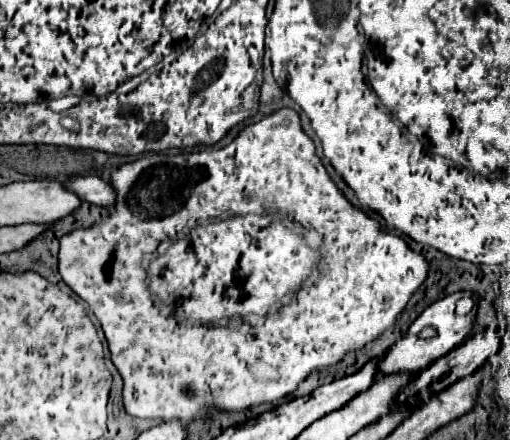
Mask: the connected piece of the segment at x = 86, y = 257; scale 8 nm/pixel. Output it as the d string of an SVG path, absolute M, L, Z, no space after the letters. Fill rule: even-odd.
M279 108L277 112L271 112L269 116L265 116L263 120L245 126L245 128L239 132L239 136L237 136L229 146L225 146L225 148L205 148L205 150L201 150L201 152L189 152L189 154L161 154L161 152L143 153L138 160L135 160L135 162L129 162L129 164L119 166L119 169L111 174L110 184L113 186L117 198L115 198L115 206L109 210L109 216L105 216L103 220L95 222L95 224L89 226L89 228L73 230L73 232L69 232L69 234L65 234L65 236L61 238L61 248L59 248L59 274L61 274L63 282L65 282L65 284L67 284L77 296L81 296L81 298L89 304L89 308L93 310L93 314L95 314L97 320L101 322L101 328L103 328L105 338L107 338L107 342L109 342L111 360L113 360L115 368L119 370L119 374L121 374L121 378L123 378L123 404L125 404L125 410L127 410L127 414L131 414L131 416L135 416L135 418L155 418L155 420L165 420L165 422L167 422L167 420L173 420L173 418L179 418L179 420L183 420L183 422L193 422L193 418L213 418L213 414L217 414L217 412L241 412L241 410L247 410L247 408L251 408L251 406L267 404L267 402L279 400L279 398L283 398L283 396L289 396L289 394L293 394L293 392L299 388L299 384L301 384L311 372L315 372L315 370L323 370L323 368L329 368L329 366L335 366L335 364L341 362L349 352L357 352L357 350L361 350L361 348L365 346L365 340L367 340L367 344L369 344L369 342L373 342L377 336L381 336L383 332L387 332L389 328L393 328L395 322L397 322L397 318L399 318L399 314L405 310L407 302L409 302L411 296L415 294L415 290L417 290L417 288L425 282L425 278L429 276L429 262L427 262L427 258L425 258L423 254L417 254L415 250L411 250L403 238L399 238L399 236L389 234L387 230L383 230L383 228L379 226L377 220L369 218L367 214L363 214L363 210L355 208L355 206L345 198L345 194L335 186L335 182L329 178L329 174L327 174L327 170L325 170L321 158L315 154L315 144L313 144L313 140L305 134L305 130L303 130L303 126L301 126L301 118L299 118L299 114L297 114L295 110L291 110L291 108ZM181 228L187 228L189 232L183 234ZM161 240L171 240L171 242L169 242L169 248L167 248L165 254L157 254L157 258L149 262L149 268L151 268L151 282L147 284L147 270L143 268L143 254L155 252ZM317 270L321 272L321 284L315 284L315 286L309 288L307 292L299 292L299 294L295 294L299 288L303 288L305 280L307 280L313 272L317 272ZM287 294L295 294L295 296L291 298L292 304L289 302L289 304L281 306L279 313L276 311L273 312L273 316L269 316L271 310L273 310L273 306L275 306L275 302L281 302L281 298L287 296ZM155 298L161 302L165 314L161 314L157 302L153 302ZM251 314L255 314L255 316L263 316L263 318L265 318L263 326L253 328L251 324L243 322L245 316L251 316Z

